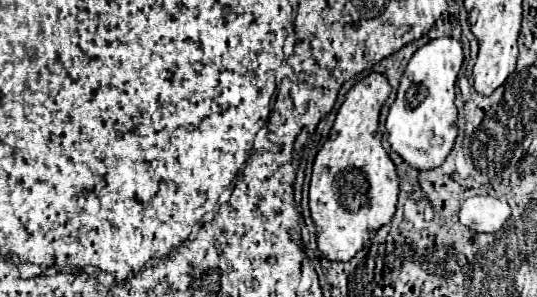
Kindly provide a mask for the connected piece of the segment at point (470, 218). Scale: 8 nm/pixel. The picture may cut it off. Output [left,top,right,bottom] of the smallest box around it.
[459,196,509,232]

